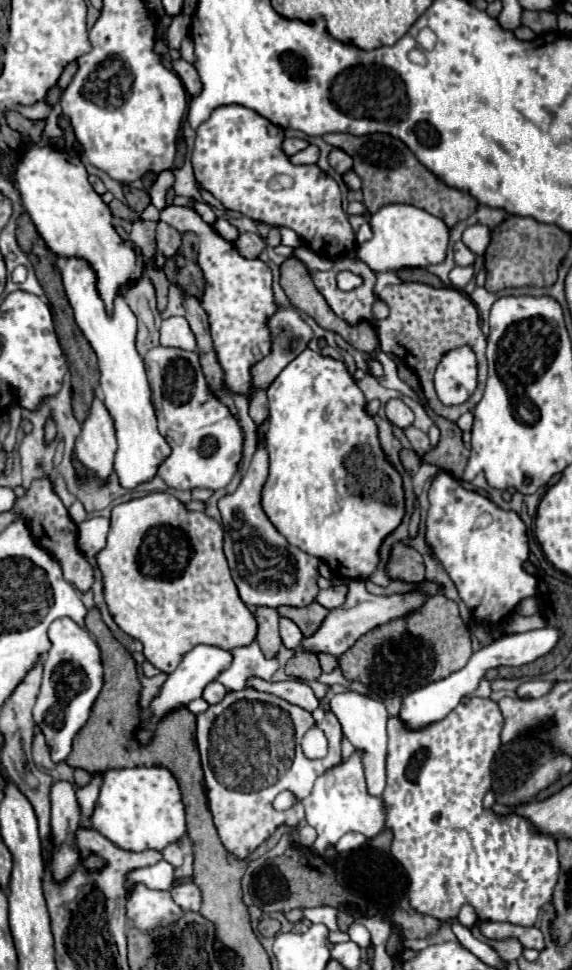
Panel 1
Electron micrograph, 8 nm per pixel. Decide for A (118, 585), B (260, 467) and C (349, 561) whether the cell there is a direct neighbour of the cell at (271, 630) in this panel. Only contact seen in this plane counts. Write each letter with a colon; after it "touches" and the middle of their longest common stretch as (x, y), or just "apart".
A: touches (256, 625)
B: touches (267, 606)
C: apart

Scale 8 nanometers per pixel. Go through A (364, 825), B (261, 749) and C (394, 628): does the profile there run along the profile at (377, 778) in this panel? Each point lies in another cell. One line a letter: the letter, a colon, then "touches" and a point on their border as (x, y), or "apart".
A: touches (364, 776)
B: touches (337, 720)
C: touches (377, 698)

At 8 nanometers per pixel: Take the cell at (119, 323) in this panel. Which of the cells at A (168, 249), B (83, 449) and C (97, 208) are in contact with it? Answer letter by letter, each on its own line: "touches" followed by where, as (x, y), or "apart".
A: apart
B: touches (114, 432)
C: touches (96, 286)

